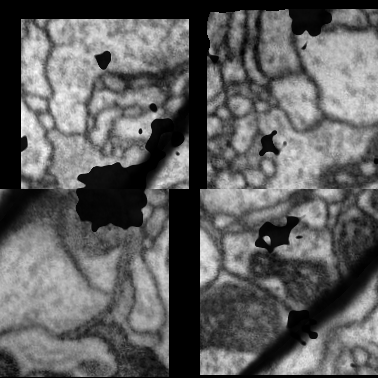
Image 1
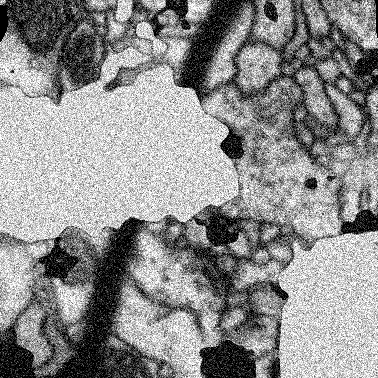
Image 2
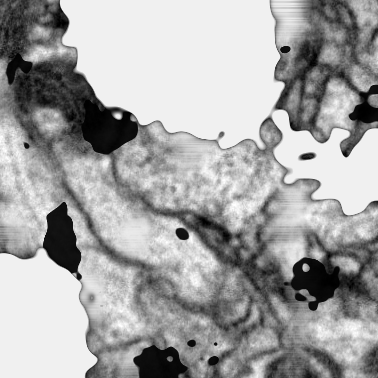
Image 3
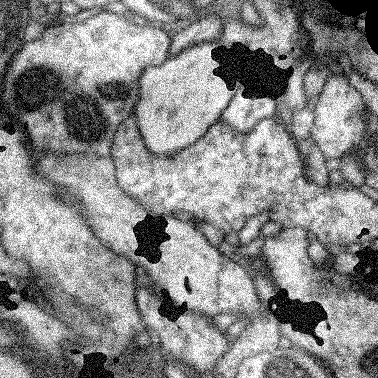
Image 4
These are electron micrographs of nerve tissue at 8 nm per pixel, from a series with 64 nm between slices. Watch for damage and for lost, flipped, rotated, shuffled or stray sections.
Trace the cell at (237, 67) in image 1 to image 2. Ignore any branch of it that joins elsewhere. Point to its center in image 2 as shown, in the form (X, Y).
(321, 48)

